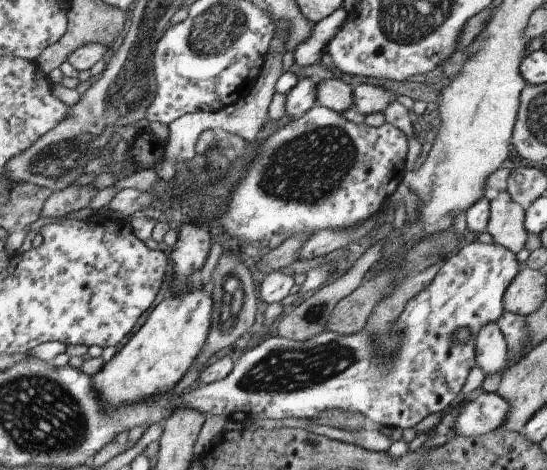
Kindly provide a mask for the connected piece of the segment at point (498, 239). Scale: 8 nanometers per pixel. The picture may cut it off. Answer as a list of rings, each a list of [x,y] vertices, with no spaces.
[[[503,190],[489,202],[489,215],[484,229],[496,244],[516,254],[527,239],[524,209]]]

